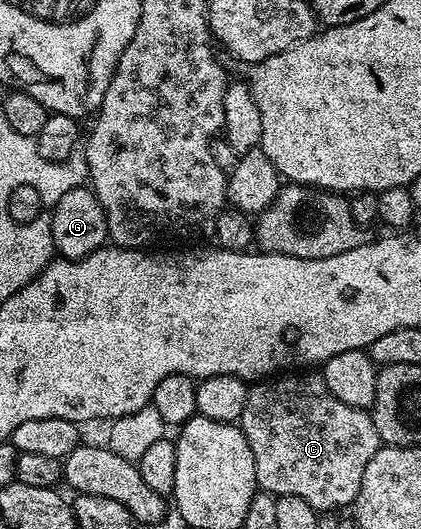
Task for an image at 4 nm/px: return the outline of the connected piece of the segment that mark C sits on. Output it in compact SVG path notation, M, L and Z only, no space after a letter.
M276 375L261 380L253 384L246 395L246 407L242 407L238 427L244 432L254 455L256 484L263 492L276 497L298 495L318 511L336 511L332 509L351 506L362 487L362 471L366 471L366 463L370 463L382 448L371 412L342 403L328 390L323 376L292 376L296 375Z

